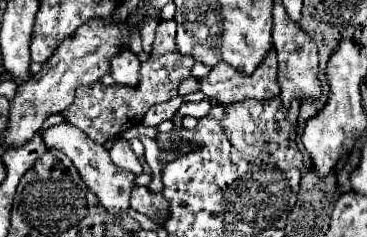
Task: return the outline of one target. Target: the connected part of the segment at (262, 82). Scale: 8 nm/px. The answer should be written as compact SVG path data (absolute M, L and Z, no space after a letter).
M271 50L265 56L265 62L261 62L261 66L253 72L253 74L237 74L229 64L217 64L215 70L205 76L205 78L191 77L184 80L179 86L178 95L201 91L205 96L215 96L221 104L231 104L231 102L241 102L245 98L257 98L257 100L265 100L265 98L273 98L279 94L279 84L277 84L277 58L275 58L275 50Z

